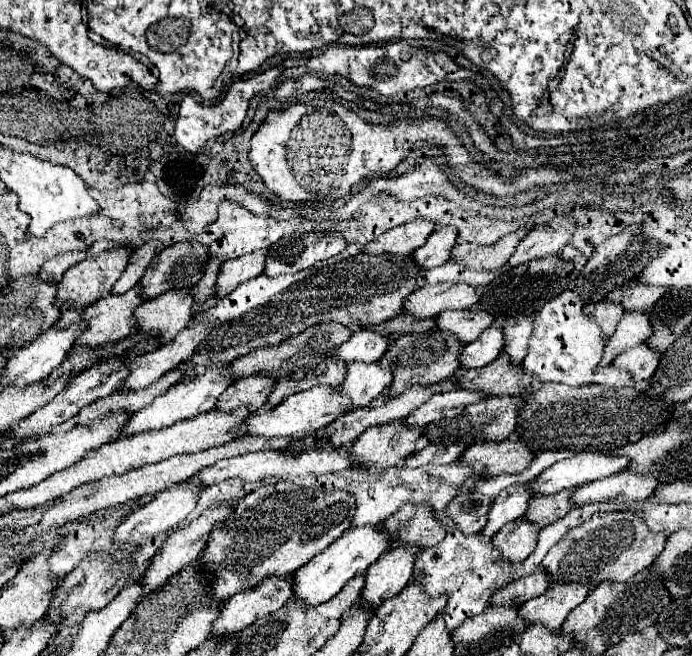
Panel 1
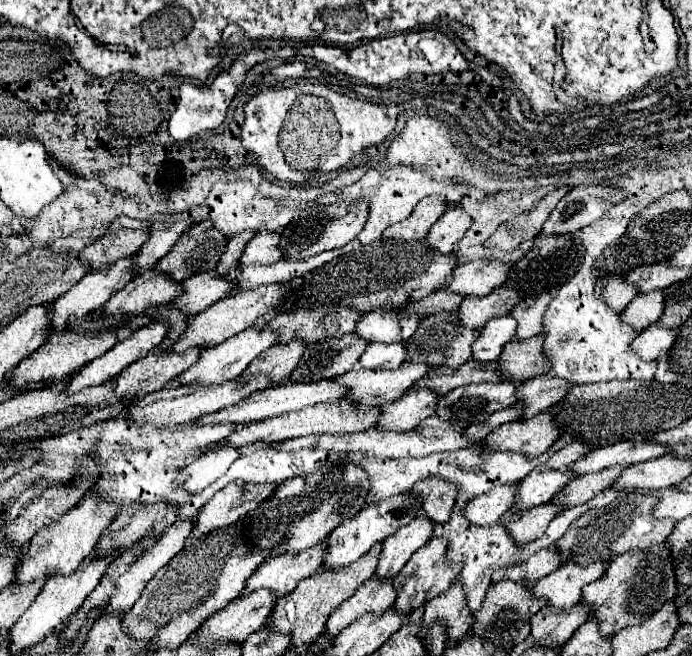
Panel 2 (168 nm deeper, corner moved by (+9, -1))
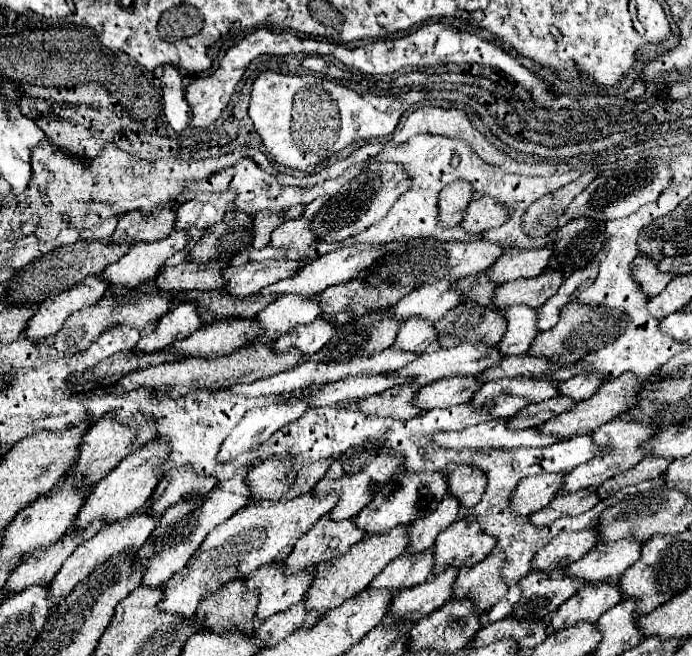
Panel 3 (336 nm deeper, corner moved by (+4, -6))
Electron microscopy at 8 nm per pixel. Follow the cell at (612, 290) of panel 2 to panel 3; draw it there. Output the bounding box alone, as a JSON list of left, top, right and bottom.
[633,255,673,297]

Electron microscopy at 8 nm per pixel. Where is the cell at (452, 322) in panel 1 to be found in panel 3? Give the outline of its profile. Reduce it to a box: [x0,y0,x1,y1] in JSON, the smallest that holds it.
[491,271,563,311]

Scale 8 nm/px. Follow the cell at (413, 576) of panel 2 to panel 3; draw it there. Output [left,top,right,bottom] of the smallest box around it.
[433,519,495,575]

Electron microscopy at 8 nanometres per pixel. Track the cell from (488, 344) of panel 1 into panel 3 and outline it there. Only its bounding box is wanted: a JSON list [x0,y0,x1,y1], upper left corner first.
[497,305,539,355]

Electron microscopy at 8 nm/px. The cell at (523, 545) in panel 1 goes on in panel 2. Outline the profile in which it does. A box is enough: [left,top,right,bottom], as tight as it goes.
[508,504,564,546]

